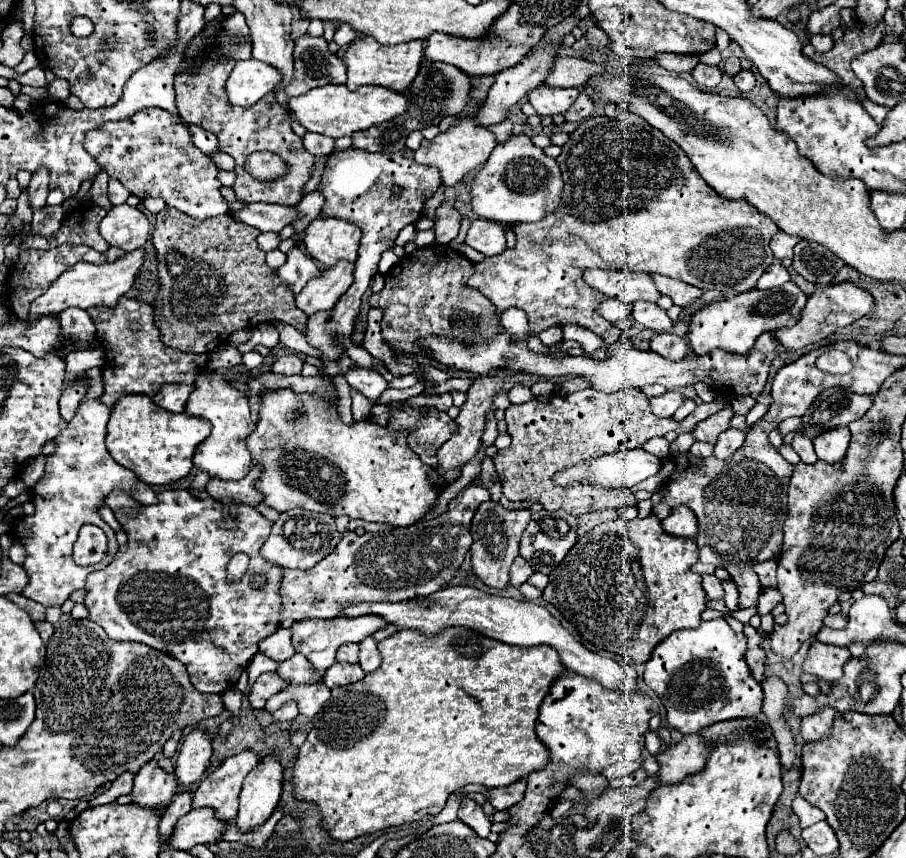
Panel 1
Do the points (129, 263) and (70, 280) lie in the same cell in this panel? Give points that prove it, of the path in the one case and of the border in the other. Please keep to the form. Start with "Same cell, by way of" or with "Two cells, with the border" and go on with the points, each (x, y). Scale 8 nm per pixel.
Same cell, by way of (70, 279)

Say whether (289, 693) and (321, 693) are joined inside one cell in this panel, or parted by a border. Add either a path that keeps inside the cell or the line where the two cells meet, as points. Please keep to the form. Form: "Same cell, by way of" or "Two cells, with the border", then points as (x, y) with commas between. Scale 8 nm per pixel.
Same cell, by way of (310, 701)

